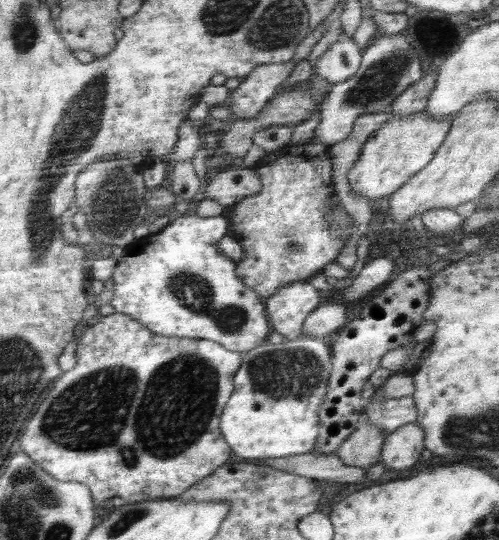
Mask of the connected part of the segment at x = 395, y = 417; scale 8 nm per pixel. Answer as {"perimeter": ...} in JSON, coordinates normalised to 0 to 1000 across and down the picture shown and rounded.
{"perimeter":[[[752,726],[731,744],[727,765],[735,767],[733,783],[752,785],[772,806],[838,778],[836,748],[828,733],[776,739],[772,731]]]}

